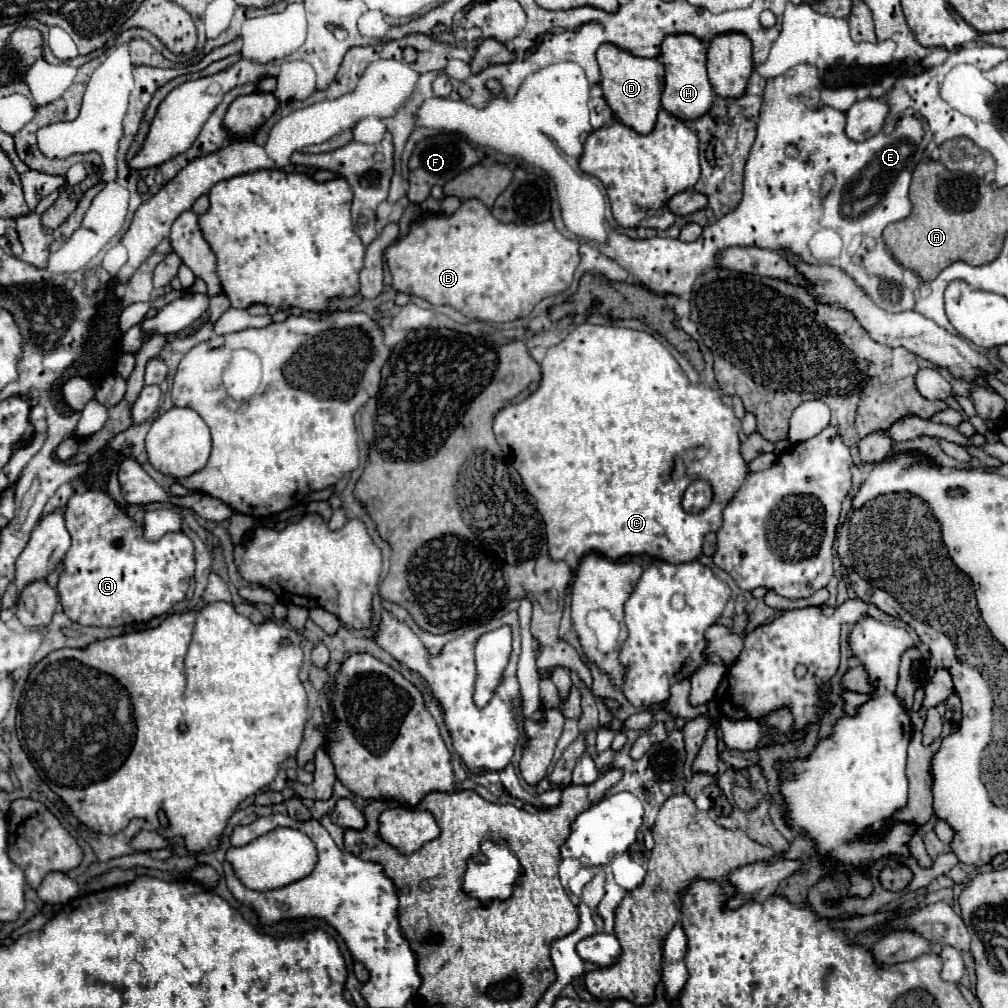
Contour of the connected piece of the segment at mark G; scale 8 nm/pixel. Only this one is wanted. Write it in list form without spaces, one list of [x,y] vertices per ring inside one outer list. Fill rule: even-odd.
[[[86,490],[82,494],[74,494],[64,510],[64,518],[66,518],[66,528],[72,536],[72,546],[64,556],[64,570],[60,574],[60,582],[58,582],[58,594],[60,594],[60,602],[64,608],[64,614],[82,626],[126,626],[126,624],[140,624],[140,622],[148,622],[154,616],[166,614],[172,606],[176,606],[178,602],[182,602],[186,598],[188,586],[190,586],[190,578],[194,576],[194,544],[192,540],[184,534],[184,532],[170,532],[166,534],[162,540],[158,542],[150,542],[144,538],[144,528],[140,524],[136,524],[114,500],[108,492],[104,490]]]

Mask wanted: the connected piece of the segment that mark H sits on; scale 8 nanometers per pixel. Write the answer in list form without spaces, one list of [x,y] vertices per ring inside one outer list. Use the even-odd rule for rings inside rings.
[[[668,34],[662,42],[660,52],[664,64],[664,90],[662,90],[662,108],[672,112],[676,118],[694,120],[712,104],[712,84],[706,74],[706,44],[694,34]]]

